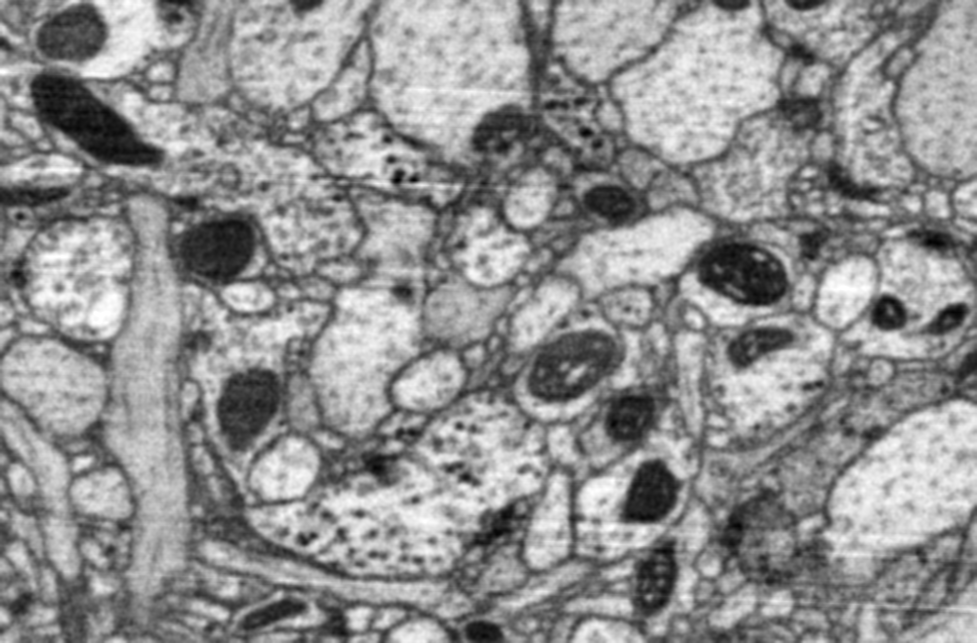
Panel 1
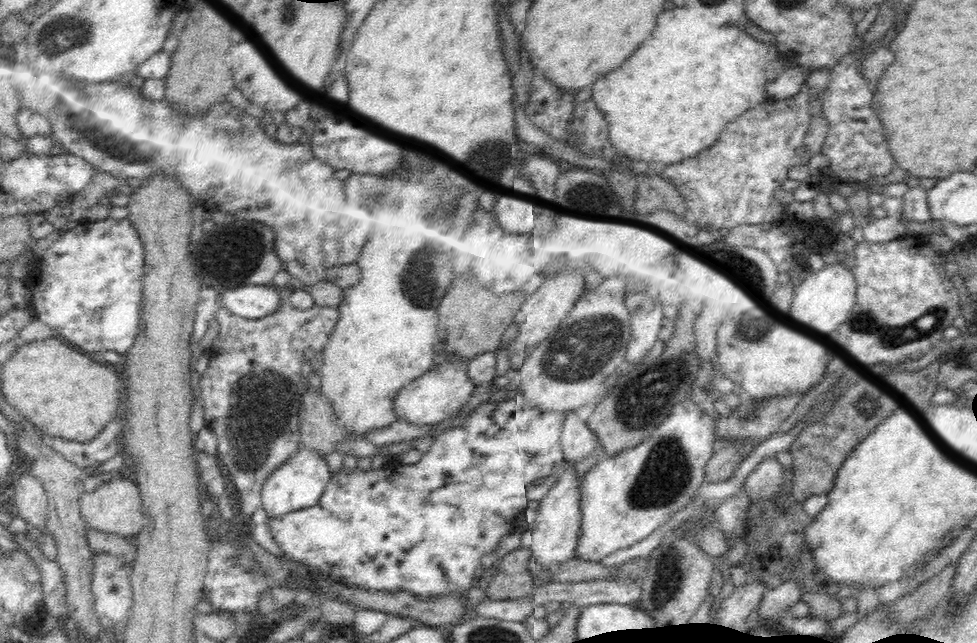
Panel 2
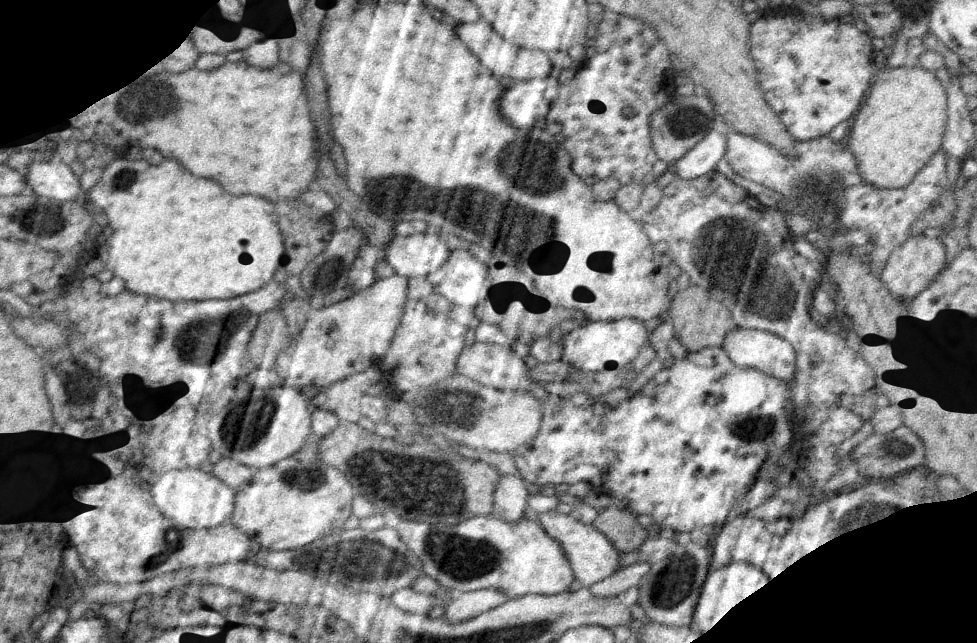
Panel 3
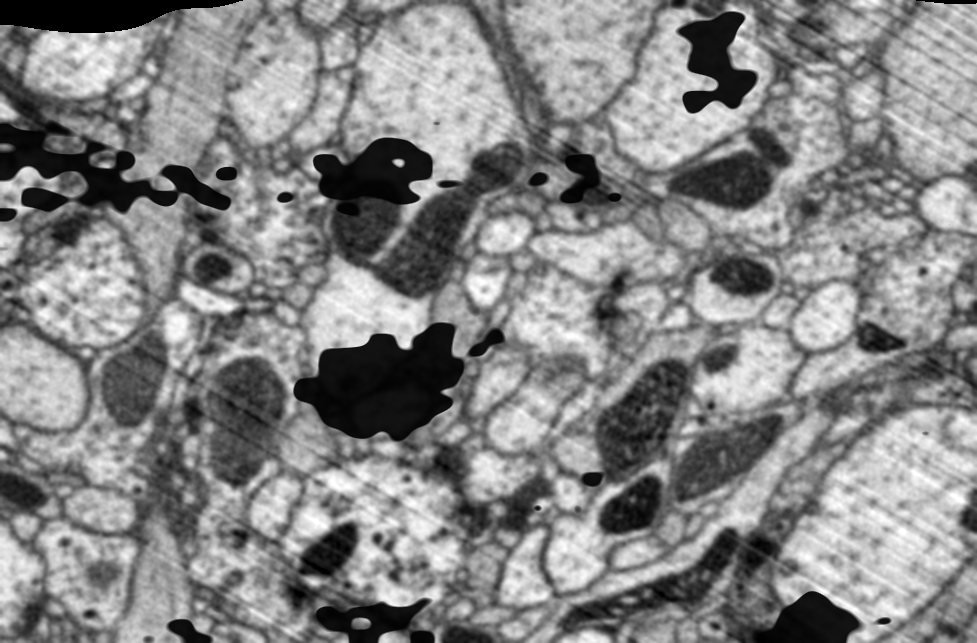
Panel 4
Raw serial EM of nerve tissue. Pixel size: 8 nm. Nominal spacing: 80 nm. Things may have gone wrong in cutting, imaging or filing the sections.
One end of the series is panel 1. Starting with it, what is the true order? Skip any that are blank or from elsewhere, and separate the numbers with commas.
1, 2, 3, 4

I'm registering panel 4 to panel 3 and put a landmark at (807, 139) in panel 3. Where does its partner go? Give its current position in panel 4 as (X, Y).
(121, 342)

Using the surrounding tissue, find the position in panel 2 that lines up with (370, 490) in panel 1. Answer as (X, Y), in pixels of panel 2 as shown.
(382, 497)

